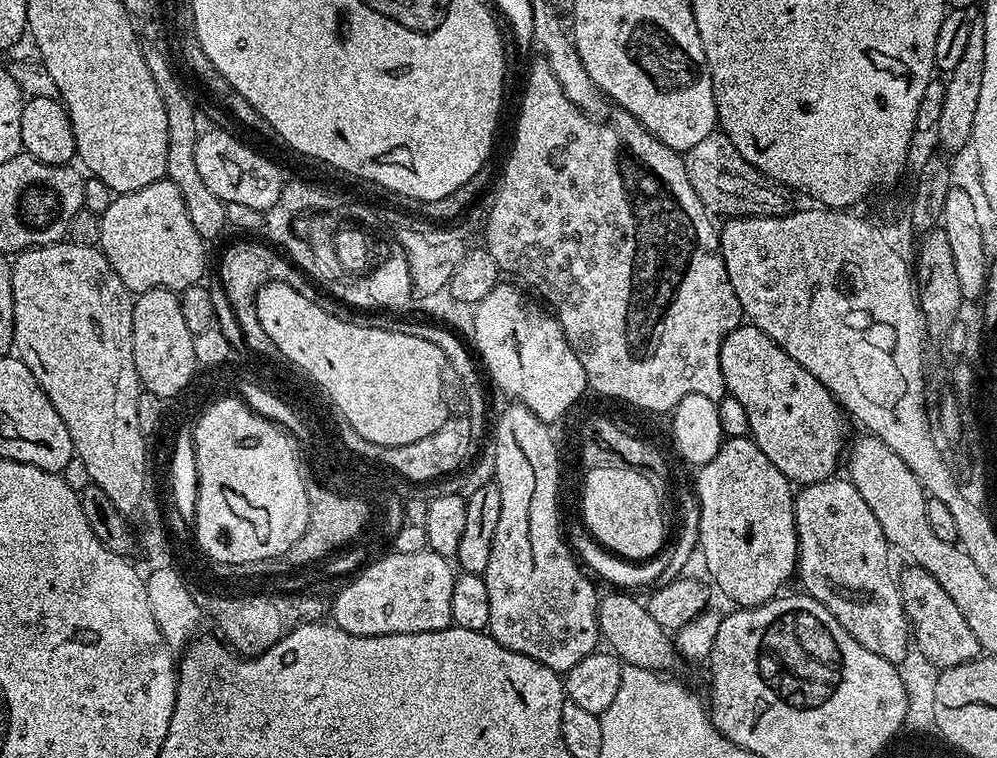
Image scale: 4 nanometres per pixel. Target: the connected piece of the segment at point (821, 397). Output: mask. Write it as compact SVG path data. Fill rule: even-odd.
M751 322L741 323L722 342L720 365L727 395L738 398L750 417L750 439L759 446L762 454L766 454L766 458L770 458L770 462L774 462L774 466L778 466L778 470L782 470L786 479L791 480L793 485L803 486L830 480L837 475L836 467L839 464L841 467L842 453L850 440L850 420L840 401L832 395L832 391L822 386L822 382L818 382L818 378L814 378L814 374L810 374L810 370L798 366L786 350L779 348Z

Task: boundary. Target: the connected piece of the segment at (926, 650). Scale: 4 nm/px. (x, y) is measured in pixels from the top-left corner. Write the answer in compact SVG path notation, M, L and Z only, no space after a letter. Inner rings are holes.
M908 566L904 573L899 573L898 583L902 606L905 614L908 615L911 631L914 633L915 651L916 648L920 651L920 656L926 663L933 664L936 670L943 670L950 666L962 666L962 662L970 662L981 655L980 643L978 638L974 638L974 630L970 630L966 617L958 611L958 606L951 600L950 594L946 594L946 590L938 586L936 579L925 568Z

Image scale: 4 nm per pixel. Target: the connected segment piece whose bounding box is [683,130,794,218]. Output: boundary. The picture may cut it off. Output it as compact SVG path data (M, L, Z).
M723 130L714 131L702 138L702 142L683 153L683 157L690 186L694 186L698 198L709 213L717 217L786 216L793 211L793 189L767 179L758 169L750 166L750 162L746 162L746 158L734 150L734 142L730 142Z

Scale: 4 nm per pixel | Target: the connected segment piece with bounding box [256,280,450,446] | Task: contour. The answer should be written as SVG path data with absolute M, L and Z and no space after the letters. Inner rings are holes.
M271 280L261 286L256 295L256 309L258 310L258 322L262 322L262 330L266 330L270 342L274 342L275 347L284 348L284 353L292 356L292 361L299 362L302 370L307 370L310 378L318 381L318 386L326 386L328 393L334 397L335 404L340 404L342 414L350 422L350 426L358 434L362 434L362 438L366 438L366 442L374 442L378 446L406 446L410 442L418 442L418 438L426 438L426 434L434 434L434 430L438 430L438 426L442 426L445 420L449 419L450 412L444 405L446 361L442 350L438 350L438 346L434 346L434 342L425 342L424 339L414 338L410 334L398 334L390 330L367 329L366 326L351 325L349 321L334 318L333 314L327 313L323 303L303 297L302 294L298 294L298 290L294 290L294 286L281 280Z

